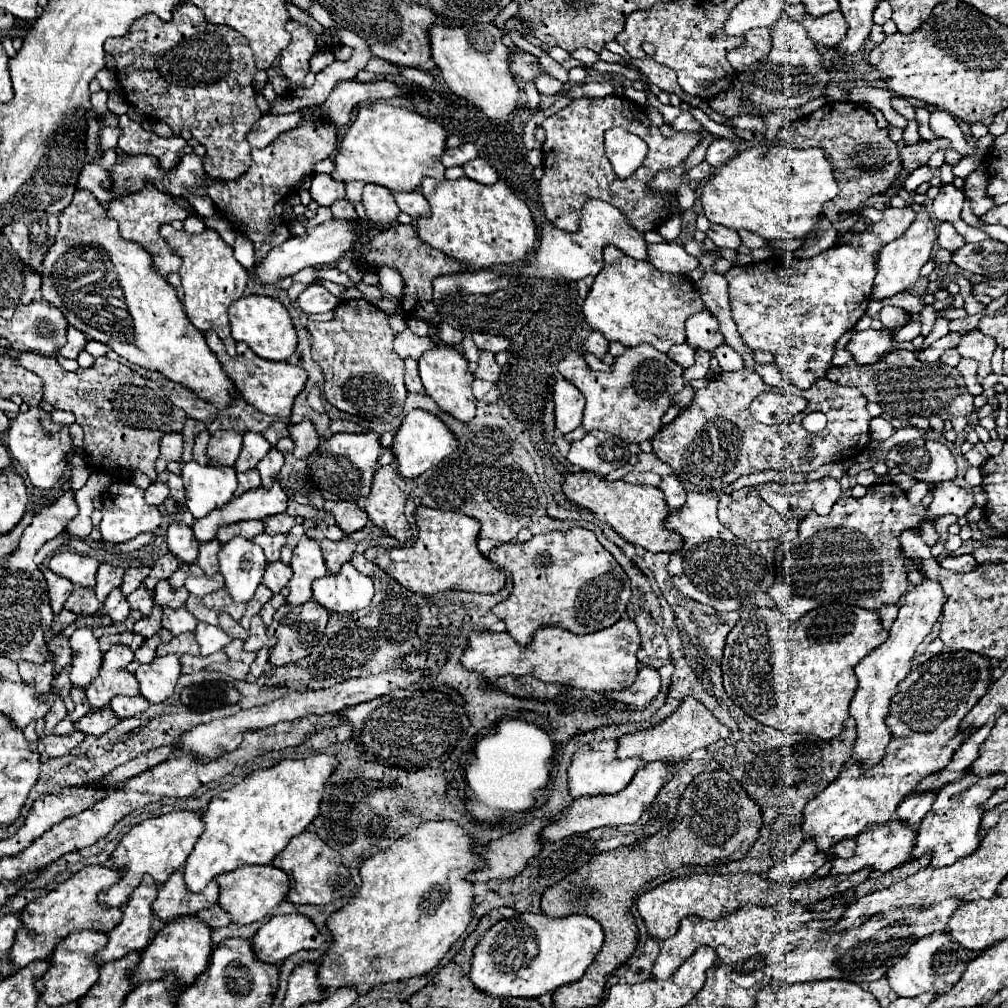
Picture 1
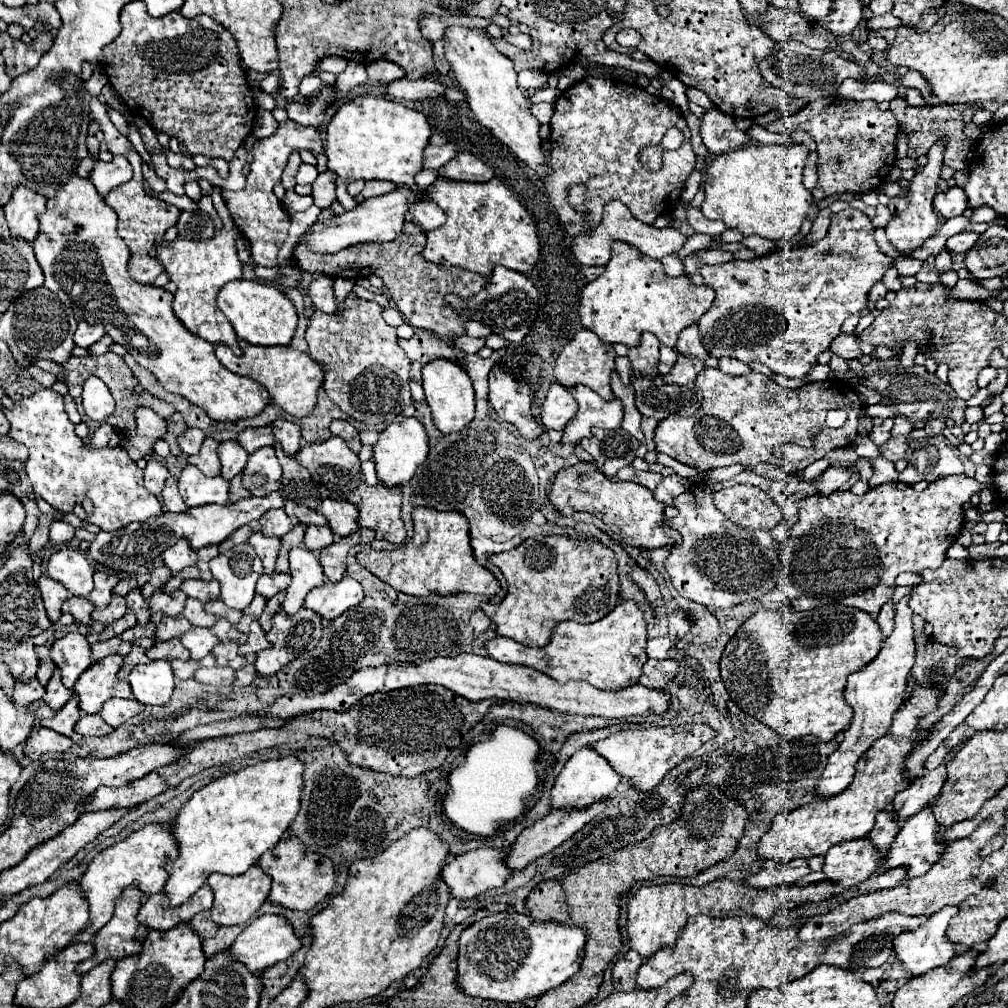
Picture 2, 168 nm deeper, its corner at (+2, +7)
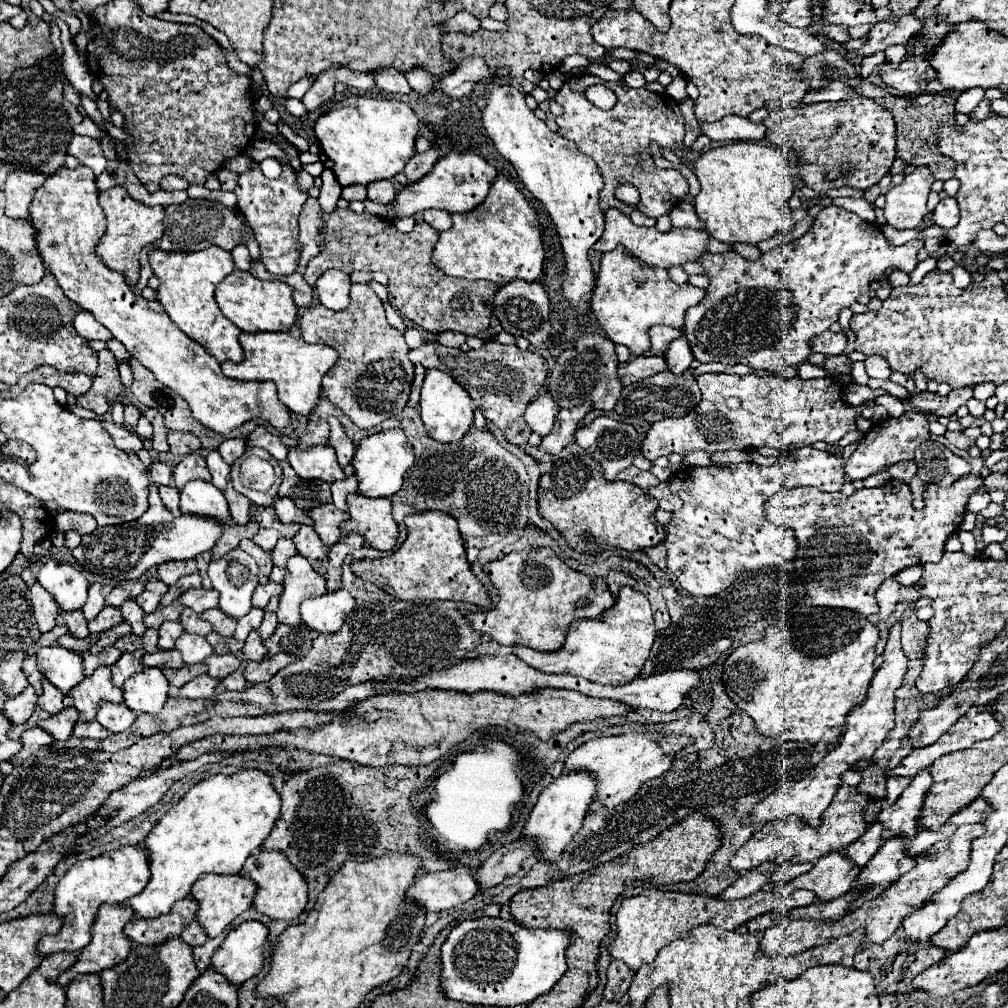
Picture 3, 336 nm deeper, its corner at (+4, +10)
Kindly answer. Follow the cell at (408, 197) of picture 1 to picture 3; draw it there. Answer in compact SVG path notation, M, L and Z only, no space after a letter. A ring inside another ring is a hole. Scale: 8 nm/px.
M424 210L424 220L436 228L436 230L448 230L452 226L452 220L450 220L450 212L446 210Z

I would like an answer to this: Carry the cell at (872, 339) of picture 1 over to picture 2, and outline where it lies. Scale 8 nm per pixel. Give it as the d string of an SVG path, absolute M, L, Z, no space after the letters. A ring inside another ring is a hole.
M840 333L830 347L832 353L844 357L844 359L856 359L862 355L860 351L860 339L854 333Z

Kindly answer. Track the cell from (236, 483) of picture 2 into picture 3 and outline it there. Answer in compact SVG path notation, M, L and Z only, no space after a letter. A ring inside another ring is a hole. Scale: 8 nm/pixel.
M228 482L226 490L224 490L224 496L228 500L228 506L230 506L230 516L236 524L248 524L250 522L250 500L242 494L238 494L234 488L232 488L232 482Z

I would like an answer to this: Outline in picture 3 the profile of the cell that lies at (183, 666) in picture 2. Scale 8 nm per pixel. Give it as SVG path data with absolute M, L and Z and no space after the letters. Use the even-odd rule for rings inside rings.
M196 664L196 666L184 666L182 670L162 668L162 672L164 672L166 680L168 680L172 686L180 688L180 686L184 686L186 682L190 682L192 678L196 678L198 674L204 674L204 672L206 672L206 666L204 666L204 664Z

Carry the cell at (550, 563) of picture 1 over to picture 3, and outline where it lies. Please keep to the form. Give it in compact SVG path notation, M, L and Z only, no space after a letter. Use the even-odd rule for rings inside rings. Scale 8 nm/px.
M550 548L512 552L502 560L486 564L484 572L498 590L498 602L488 612L468 614L468 620L476 632L488 634L500 646L528 646L538 652L556 652L562 648L568 626L574 620L598 620L614 606L614 596L602 578L592 580L568 568Z

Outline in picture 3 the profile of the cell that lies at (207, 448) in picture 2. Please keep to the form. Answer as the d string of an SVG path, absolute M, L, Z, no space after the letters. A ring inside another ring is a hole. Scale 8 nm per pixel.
M188 454L184 460L180 460L180 464L174 468L174 486L178 488L178 492L184 488L186 482L190 480L204 480L210 482L210 472L206 472L206 462L200 454Z

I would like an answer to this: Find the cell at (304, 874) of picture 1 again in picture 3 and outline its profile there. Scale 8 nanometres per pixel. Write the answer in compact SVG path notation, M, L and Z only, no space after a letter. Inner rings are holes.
M258 850L258 852L250 854L246 864L240 870L240 876L246 876L246 878L256 882L258 890L254 894L252 906L260 914L266 914L272 920L294 920L294 918L298 918L302 914L302 910L304 910L304 906L308 902L304 876L280 852Z

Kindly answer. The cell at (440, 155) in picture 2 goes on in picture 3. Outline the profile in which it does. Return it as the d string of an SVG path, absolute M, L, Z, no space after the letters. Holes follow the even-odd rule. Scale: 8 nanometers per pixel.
M426 150L426 152L422 152L422 154L412 156L412 158L408 160L408 164L404 166L404 174L406 174L406 178L408 178L408 184L414 184L414 182L418 182L422 176L426 176L426 174L432 170L432 166L436 164L436 160L438 160L436 150Z

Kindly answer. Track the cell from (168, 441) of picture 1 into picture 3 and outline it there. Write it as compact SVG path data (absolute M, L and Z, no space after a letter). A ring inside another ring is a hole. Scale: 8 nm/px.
M126 404L124 406L124 428L134 430L138 418L140 418L140 410L136 406L132 406L132 404Z

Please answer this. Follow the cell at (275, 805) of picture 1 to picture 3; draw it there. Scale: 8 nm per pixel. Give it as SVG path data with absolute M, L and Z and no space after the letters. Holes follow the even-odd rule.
M240 770L232 776L216 774L210 776L196 786L192 786L184 798L172 806L162 820L150 830L150 834L144 838L144 850L148 852L148 866L150 866L150 880L146 888L124 902L124 906L130 906L136 914L136 918L156 918L162 914L168 914L174 902L188 896L192 884L202 874L238 874L246 858L256 852L262 846L262 840L270 834L274 820L278 820L278 808L280 808L278 794L274 794L274 786L270 784L270 776L264 776L260 770Z

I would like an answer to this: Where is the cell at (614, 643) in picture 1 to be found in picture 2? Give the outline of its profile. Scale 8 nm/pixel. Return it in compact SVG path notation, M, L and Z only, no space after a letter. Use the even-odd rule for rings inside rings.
M622 601L604 619L582 625L576 621L562 621L554 627L550 643L544 647L528 647L514 639L496 635L486 641L488 657L500 663L516 663L532 667L540 673L564 683L568 679L582 679L598 689L624 689L638 683L642 665L646 663L646 623L642 611L632 601Z

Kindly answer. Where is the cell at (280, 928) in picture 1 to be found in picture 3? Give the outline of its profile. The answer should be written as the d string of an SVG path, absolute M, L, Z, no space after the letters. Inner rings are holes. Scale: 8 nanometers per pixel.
M244 922L230 930L220 948L212 954L210 968L220 972L230 984L240 986L256 976L264 964L264 942L268 928L262 922Z

